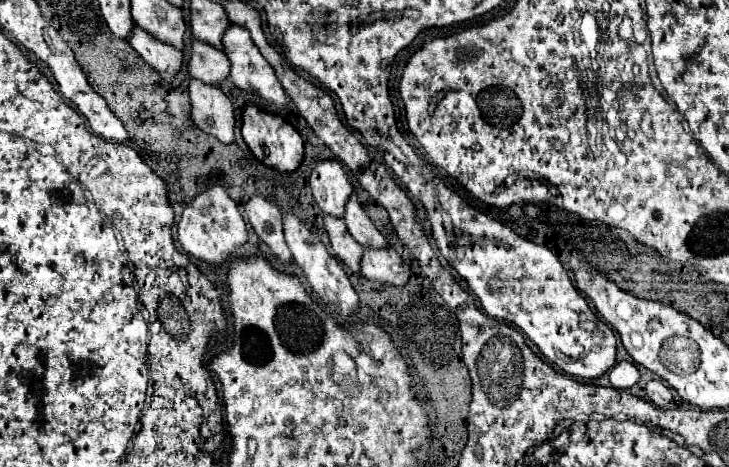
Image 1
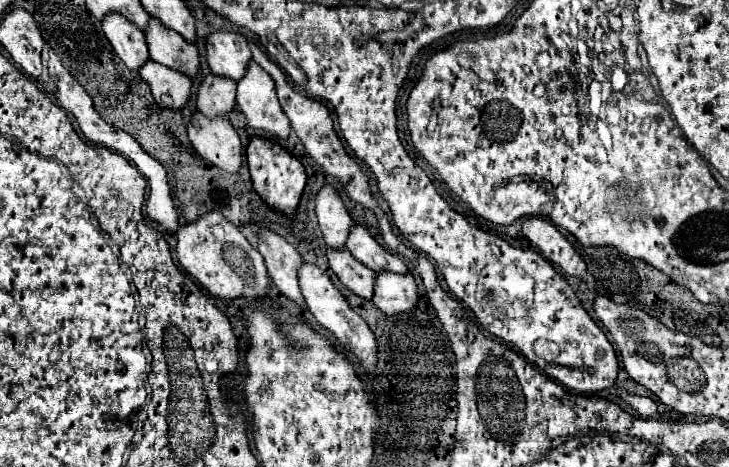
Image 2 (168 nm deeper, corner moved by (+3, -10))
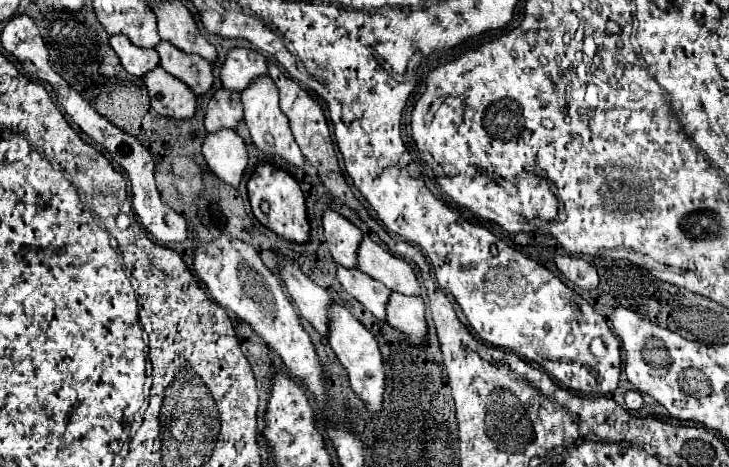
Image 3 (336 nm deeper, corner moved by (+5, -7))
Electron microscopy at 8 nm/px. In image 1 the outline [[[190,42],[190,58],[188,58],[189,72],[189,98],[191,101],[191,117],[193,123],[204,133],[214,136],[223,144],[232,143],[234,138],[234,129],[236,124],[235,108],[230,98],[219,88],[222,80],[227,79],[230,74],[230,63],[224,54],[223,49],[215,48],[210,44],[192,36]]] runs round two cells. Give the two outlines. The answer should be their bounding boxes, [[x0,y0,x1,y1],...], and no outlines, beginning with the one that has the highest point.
[[188,36,230,84],[189,77,236,144]]

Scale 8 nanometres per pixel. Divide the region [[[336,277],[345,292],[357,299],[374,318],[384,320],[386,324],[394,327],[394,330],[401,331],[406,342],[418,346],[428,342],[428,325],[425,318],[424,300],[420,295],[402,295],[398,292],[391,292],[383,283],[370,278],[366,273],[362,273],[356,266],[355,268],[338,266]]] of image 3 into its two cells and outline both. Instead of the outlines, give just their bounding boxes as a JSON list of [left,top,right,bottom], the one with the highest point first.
[[336,266,391,320],[386,293,428,346]]

